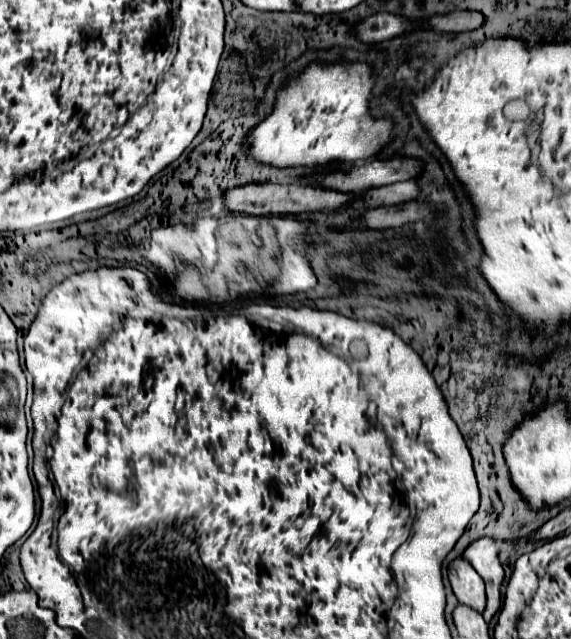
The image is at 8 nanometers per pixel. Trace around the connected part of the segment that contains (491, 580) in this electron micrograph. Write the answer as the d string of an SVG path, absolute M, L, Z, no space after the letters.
M480 537L464 549L462 557L466 557L466 561L472 563L472 567L486 583L486 609L482 615L490 623L492 615L500 609L500 585L504 579L504 569L498 559L498 547L494 539Z

